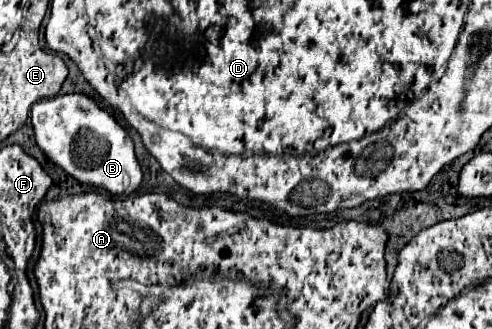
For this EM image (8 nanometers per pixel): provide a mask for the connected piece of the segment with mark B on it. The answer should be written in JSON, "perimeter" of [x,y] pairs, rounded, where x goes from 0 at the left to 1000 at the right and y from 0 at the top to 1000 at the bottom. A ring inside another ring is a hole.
{"perimeter":[[[136,283],[83,301],[63,331],[63,380],[91,471],[161,556],[201,568],[222,593],[266,593],[283,568],[291,520],[274,477],[270,429],[258,429],[254,392],[185,295]]]}

